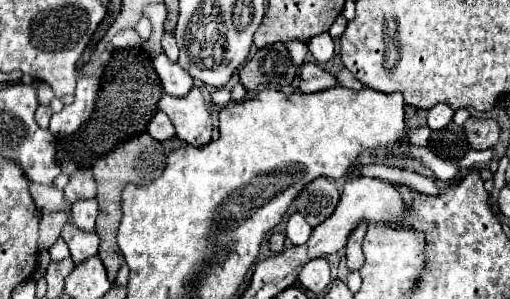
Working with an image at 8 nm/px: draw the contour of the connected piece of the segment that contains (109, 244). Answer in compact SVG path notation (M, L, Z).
M138 134L138 136L130 138L128 142L120 144L118 148L114 148L108 156L98 158L98 162L92 168L96 186L98 186L96 200L100 204L100 214L98 214L98 220L96 220L96 234L100 236L98 258L102 260L110 282L114 282L114 278L118 274L118 268L124 262L124 258L118 250L118 244L116 244L116 230L118 230L118 222L120 222L120 216L122 216L122 212L120 212L120 192L124 190L126 182L134 182L134 184L140 184L140 186L150 184L152 180L156 180L162 174L164 166L166 166L166 156L164 156L162 144L154 138L150 138L148 134Z

